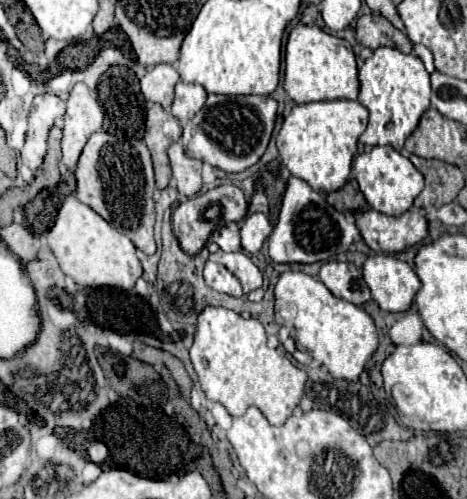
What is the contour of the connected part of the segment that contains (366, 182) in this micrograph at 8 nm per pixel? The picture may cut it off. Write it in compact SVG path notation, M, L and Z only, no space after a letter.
M374 146L370 152L362 152L352 164L352 174L368 206L386 216L404 214L424 188L424 176L414 168L414 164L406 156L396 152L392 146Z

